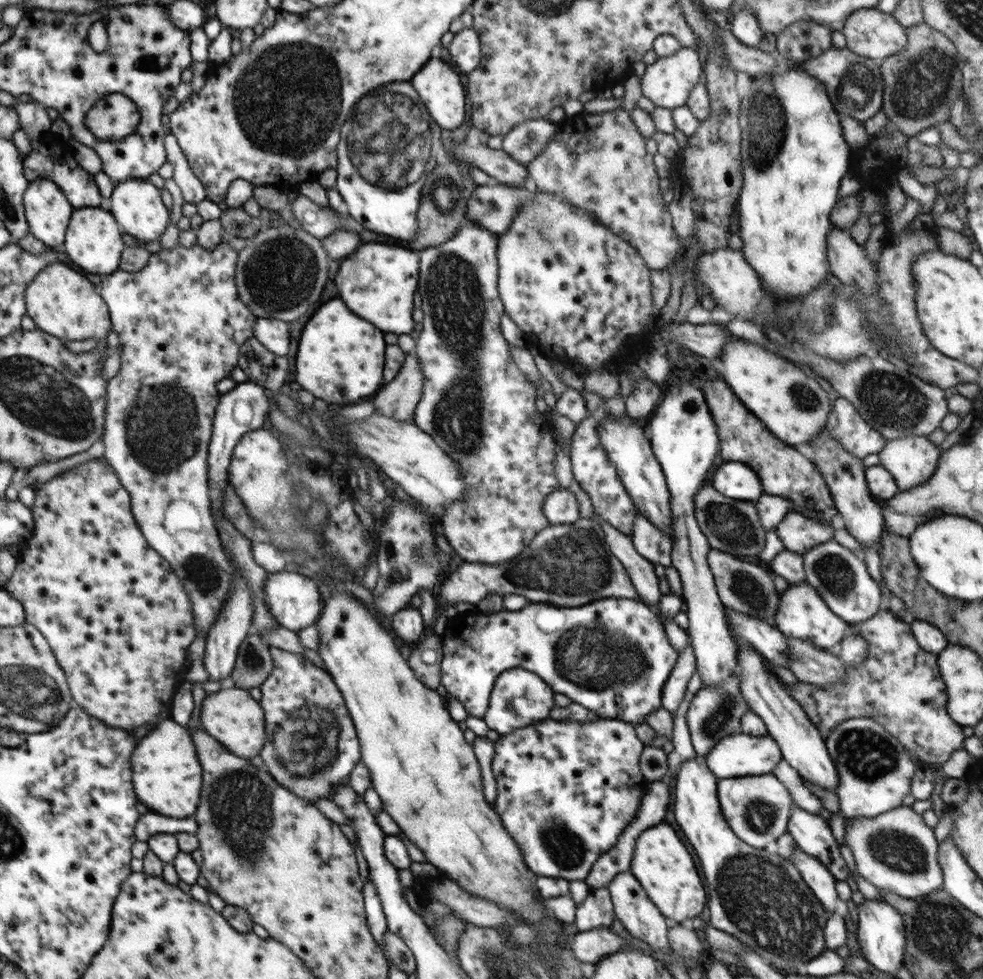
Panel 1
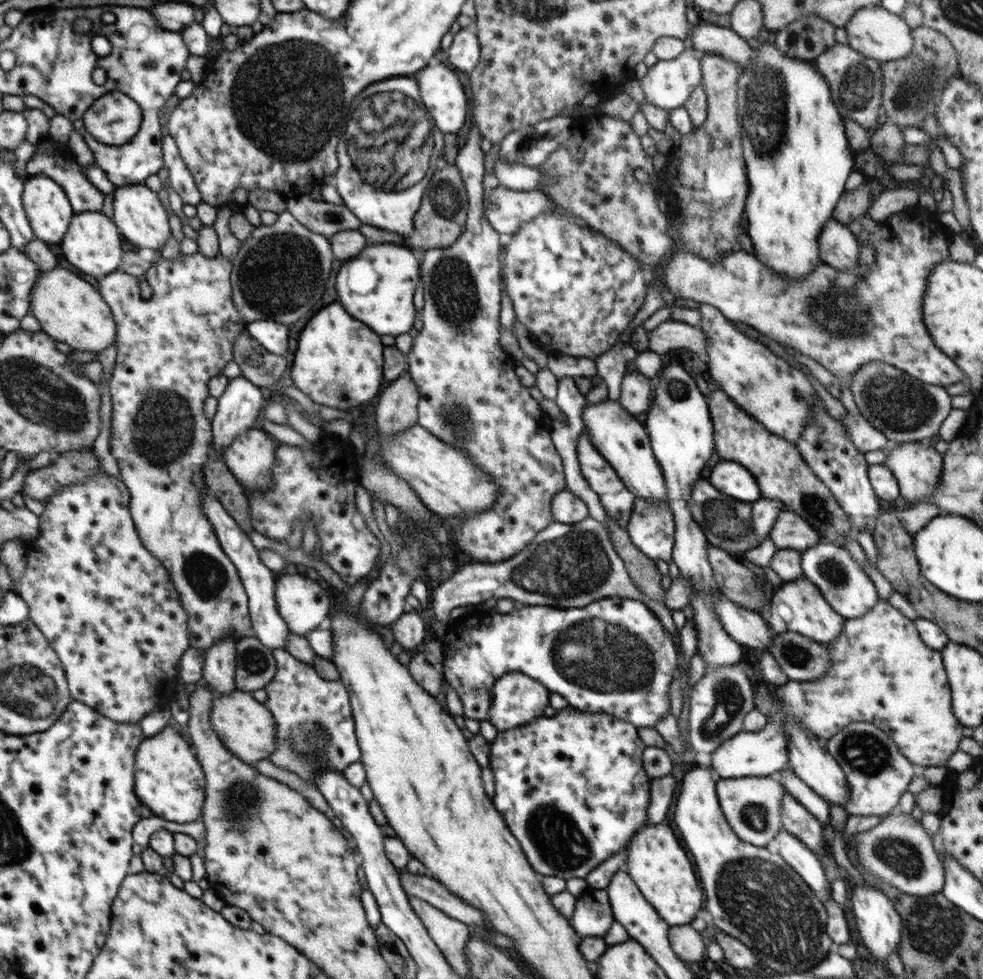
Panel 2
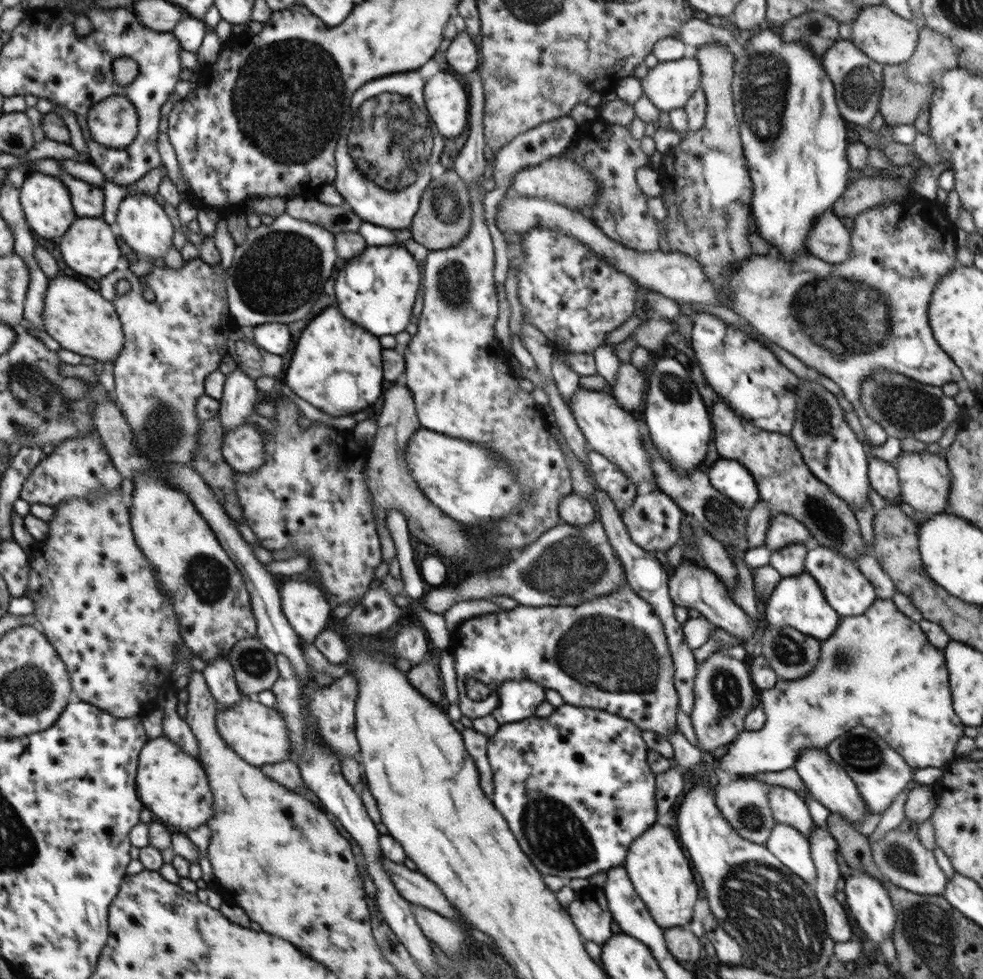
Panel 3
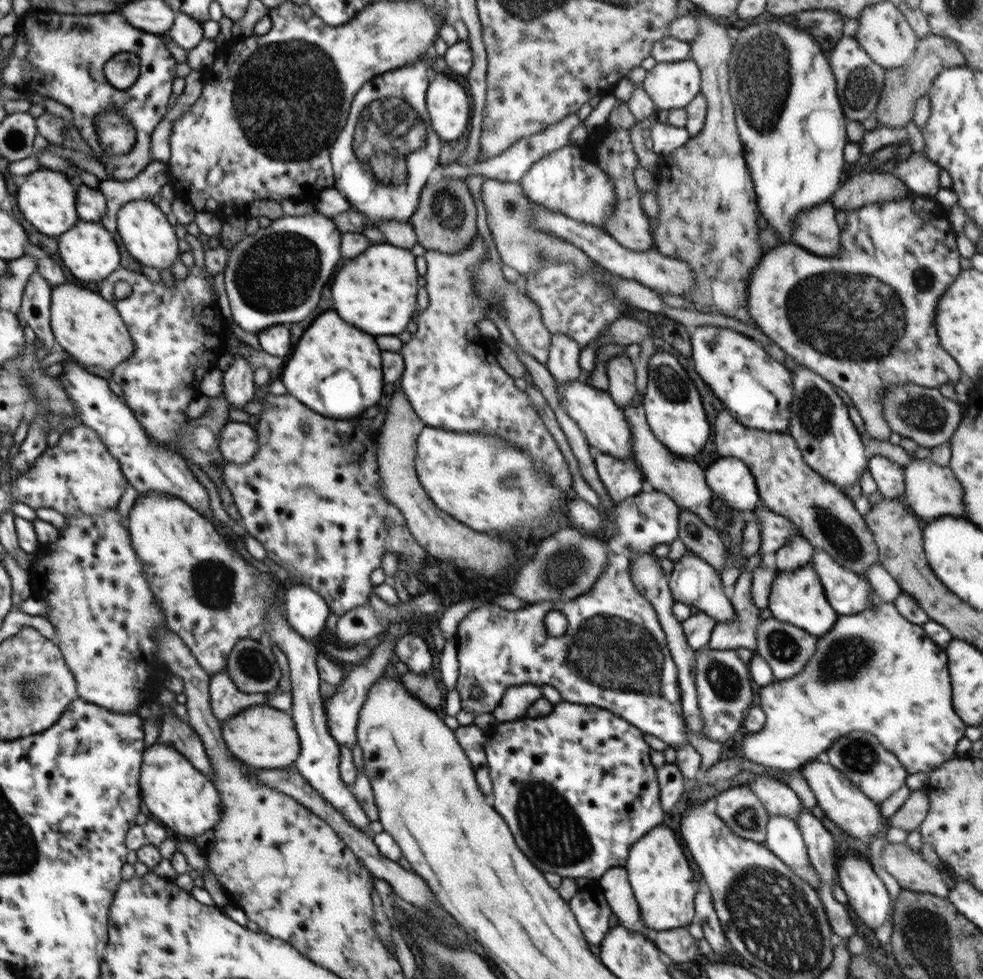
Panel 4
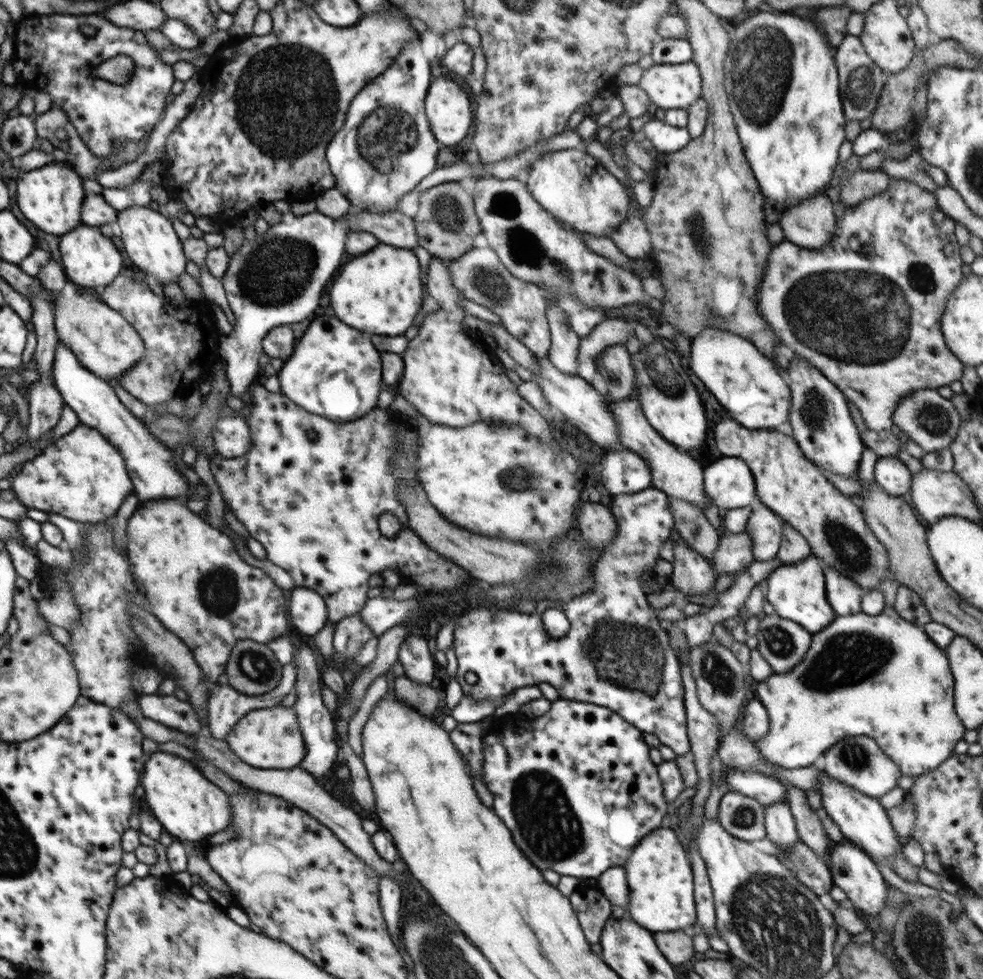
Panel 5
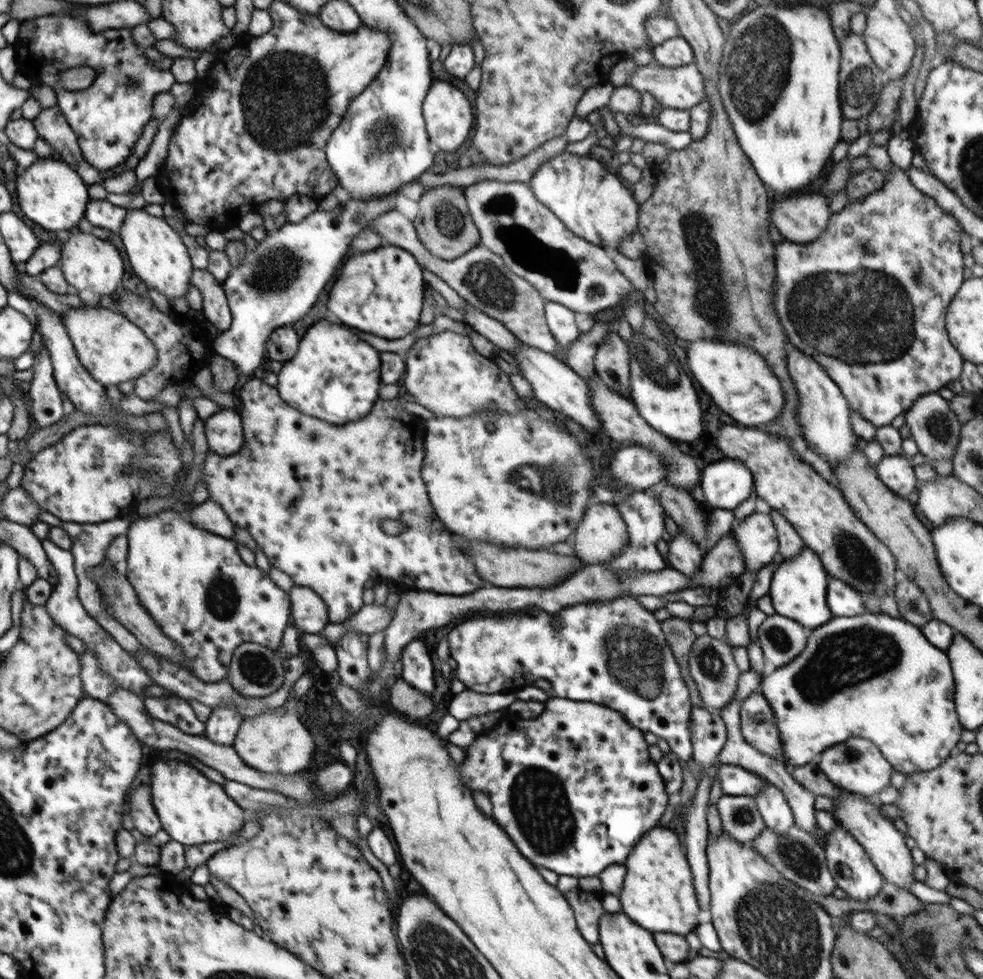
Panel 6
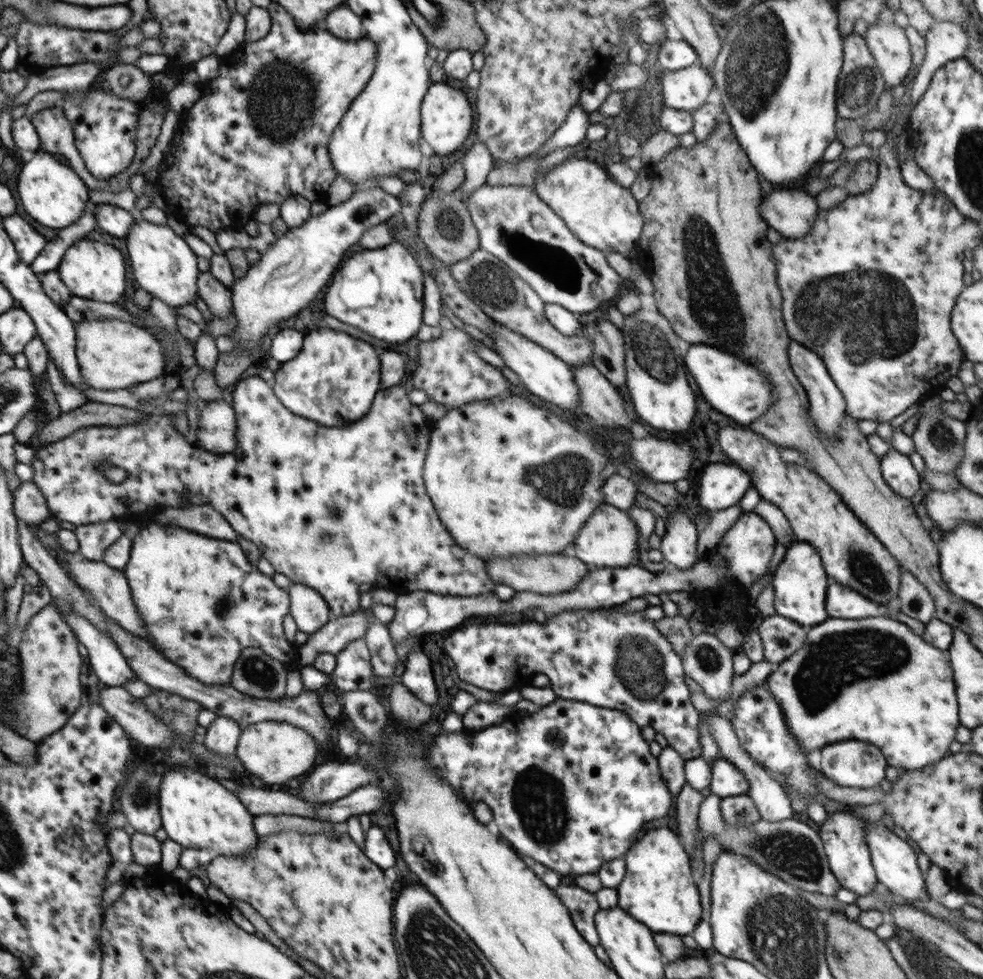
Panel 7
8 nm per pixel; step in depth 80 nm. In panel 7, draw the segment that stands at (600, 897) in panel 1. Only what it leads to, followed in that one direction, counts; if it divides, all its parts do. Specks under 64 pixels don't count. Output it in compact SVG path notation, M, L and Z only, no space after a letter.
M560 883L555 889L562 904L570 911L574 926L582 938L593 947L600 944L599 934L595 927L595 914L600 910L594 893L590 893L578 885L564 886Z

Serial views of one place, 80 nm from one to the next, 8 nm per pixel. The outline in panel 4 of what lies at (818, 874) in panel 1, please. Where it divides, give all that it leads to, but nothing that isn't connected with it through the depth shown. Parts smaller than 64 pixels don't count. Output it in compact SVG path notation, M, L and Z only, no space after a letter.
M772 815L767 822L766 842L779 860L805 878L811 865L809 854L796 822L784 815Z

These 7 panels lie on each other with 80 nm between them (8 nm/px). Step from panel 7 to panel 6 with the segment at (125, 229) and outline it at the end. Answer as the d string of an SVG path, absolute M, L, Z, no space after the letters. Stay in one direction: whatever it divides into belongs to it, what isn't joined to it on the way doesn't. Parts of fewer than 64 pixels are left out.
M106 199L91 200L87 205L84 223L88 227L102 227L108 230L121 230L123 222L126 221L128 210Z

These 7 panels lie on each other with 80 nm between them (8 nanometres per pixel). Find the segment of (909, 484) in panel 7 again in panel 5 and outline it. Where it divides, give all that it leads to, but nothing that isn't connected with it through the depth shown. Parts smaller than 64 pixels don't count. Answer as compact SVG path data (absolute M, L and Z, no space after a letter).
M879 457L875 464L875 481L892 496L902 497L911 490L912 472L898 457Z

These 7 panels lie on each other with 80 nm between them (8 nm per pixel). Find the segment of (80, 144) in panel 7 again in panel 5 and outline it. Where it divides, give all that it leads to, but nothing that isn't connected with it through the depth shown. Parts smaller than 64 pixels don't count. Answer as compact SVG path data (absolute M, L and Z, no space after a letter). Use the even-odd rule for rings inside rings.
M36 14L23 15L16 21L15 52L11 58L18 85L29 87L36 91L44 91L52 96L54 106L60 107L74 125L84 144L94 156L105 159L115 152L115 146L125 140L139 141L150 136L158 116L162 114L162 106L166 106L166 96L174 86L172 64L164 63L158 59L158 51L148 45L143 31L130 29L126 26L116 26L106 22L102 16L36 16ZM82 26L94 26L94 34L84 34ZM119 54L125 54L134 61L134 72L128 82L112 84L102 78L91 76L91 70L100 66Z

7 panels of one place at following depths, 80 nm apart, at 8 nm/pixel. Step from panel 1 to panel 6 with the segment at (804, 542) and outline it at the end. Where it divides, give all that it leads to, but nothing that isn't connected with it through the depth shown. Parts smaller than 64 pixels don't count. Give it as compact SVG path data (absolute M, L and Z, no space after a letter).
M769 514L746 516L730 534L741 550L745 572L758 572L779 552L778 533Z

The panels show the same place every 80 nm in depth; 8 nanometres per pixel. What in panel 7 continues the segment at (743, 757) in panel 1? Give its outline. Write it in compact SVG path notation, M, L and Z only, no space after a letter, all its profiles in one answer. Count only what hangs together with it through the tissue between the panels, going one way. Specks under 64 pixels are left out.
M829 616L808 628L802 648L779 663L765 684L779 702L786 726L804 754L836 742L860 740L880 749L889 766L917 770L938 764L956 741L960 722L952 672L948 651L932 646L896 618L872 616L846 620Z

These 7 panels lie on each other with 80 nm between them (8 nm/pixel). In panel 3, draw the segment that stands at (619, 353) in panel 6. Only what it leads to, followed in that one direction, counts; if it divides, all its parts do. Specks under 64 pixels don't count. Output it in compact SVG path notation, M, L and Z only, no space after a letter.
M631 362L622 363L616 375L616 384L610 391L613 398L627 411L642 411L647 393L646 375Z

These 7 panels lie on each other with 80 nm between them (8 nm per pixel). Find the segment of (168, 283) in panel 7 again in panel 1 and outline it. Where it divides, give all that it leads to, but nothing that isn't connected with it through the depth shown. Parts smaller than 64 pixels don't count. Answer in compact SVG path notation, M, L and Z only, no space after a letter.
M129 178L116 183L110 202L110 210L115 215L118 226L140 242L159 240L168 228L168 208L162 204L160 189L150 184L150 178Z

